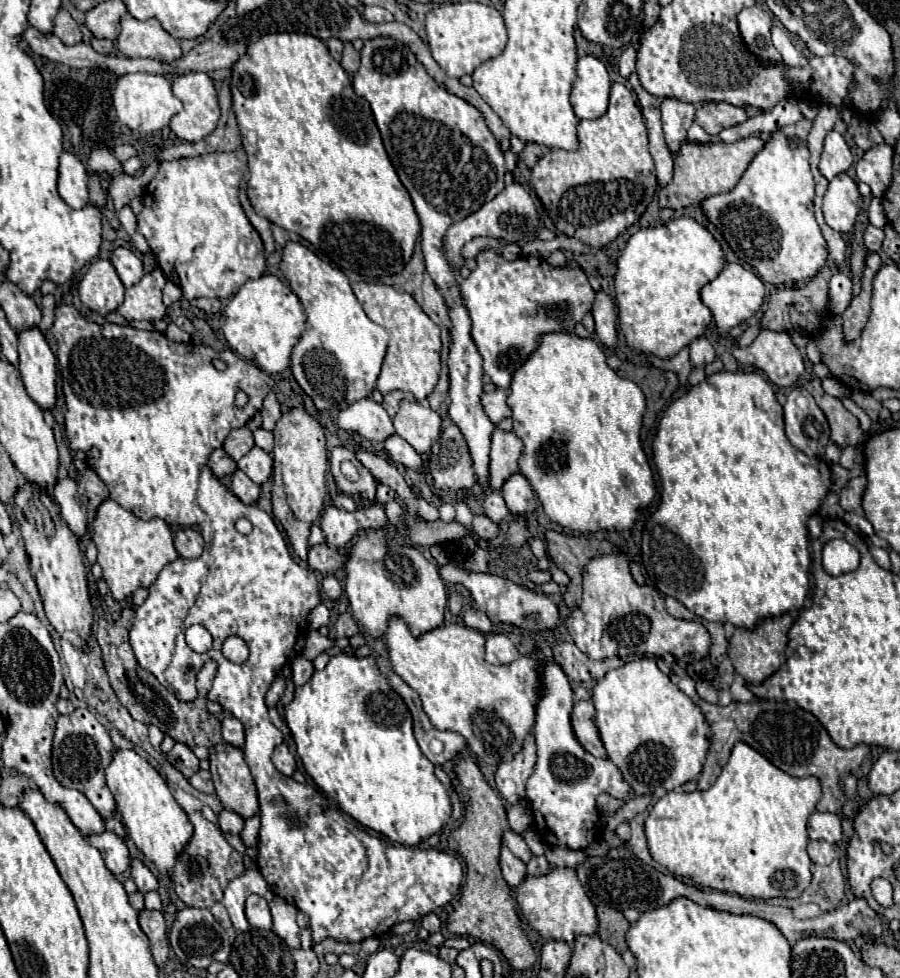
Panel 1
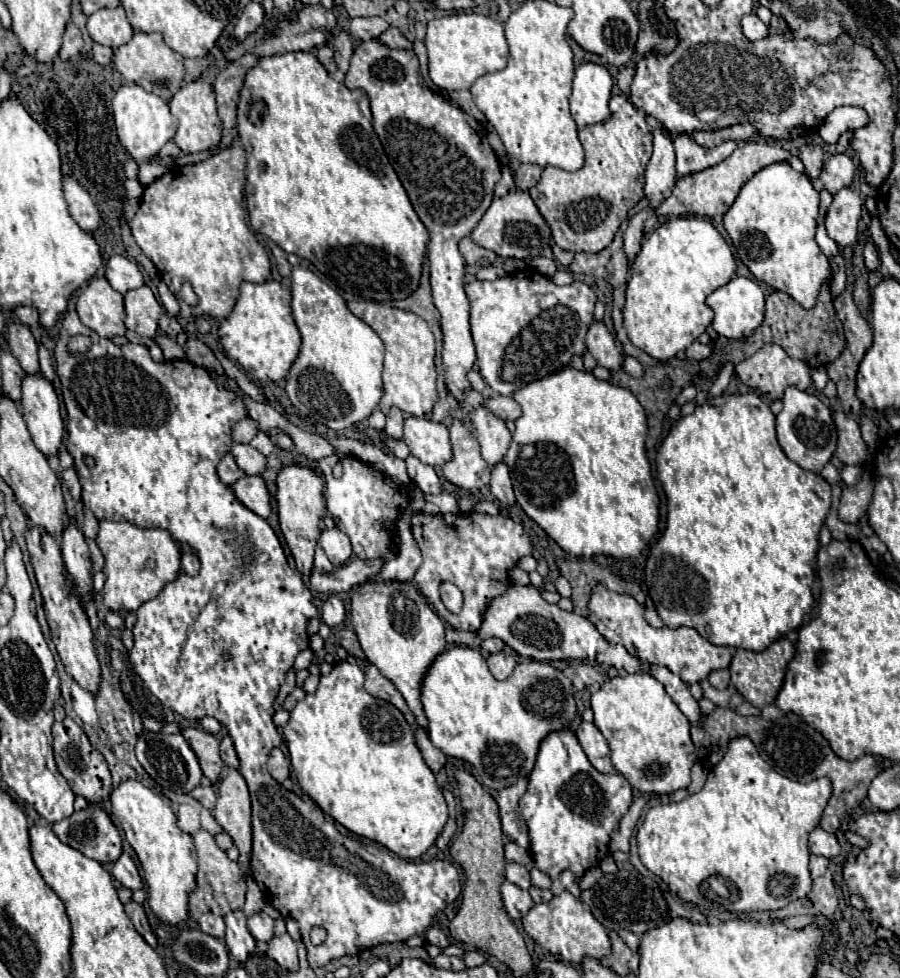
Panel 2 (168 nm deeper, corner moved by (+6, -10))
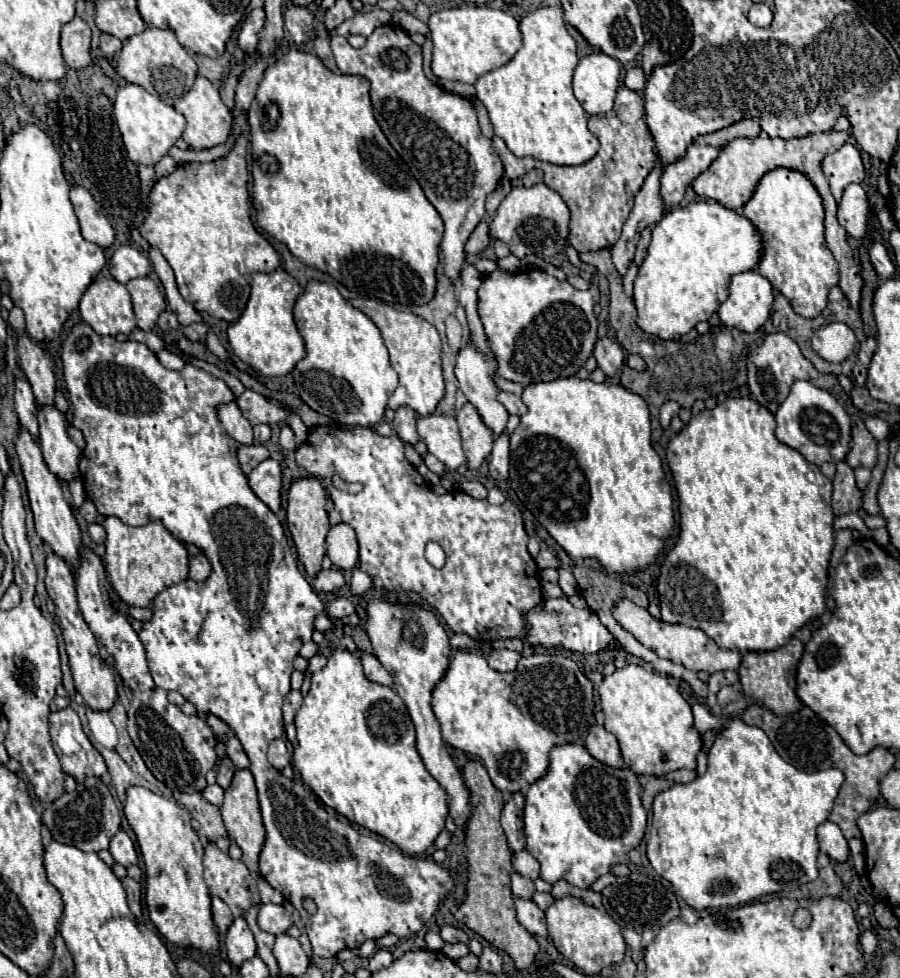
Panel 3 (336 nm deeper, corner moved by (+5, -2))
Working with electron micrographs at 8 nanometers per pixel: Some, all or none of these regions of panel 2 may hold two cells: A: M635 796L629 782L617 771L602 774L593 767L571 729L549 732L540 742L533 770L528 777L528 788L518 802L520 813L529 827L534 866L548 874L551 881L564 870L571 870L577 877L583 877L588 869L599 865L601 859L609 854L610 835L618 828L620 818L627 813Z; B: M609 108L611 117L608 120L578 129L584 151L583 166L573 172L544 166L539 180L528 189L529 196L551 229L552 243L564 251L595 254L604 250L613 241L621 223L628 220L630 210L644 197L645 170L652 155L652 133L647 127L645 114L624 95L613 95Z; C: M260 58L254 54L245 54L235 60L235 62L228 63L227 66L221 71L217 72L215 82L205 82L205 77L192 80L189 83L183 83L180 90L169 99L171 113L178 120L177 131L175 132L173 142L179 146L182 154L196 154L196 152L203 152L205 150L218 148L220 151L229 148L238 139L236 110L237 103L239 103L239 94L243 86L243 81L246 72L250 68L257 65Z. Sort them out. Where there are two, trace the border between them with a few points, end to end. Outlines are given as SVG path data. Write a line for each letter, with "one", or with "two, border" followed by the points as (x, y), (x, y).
A: one
B: one
C: two, border (211, 82), (220, 121), (220, 139), (217, 147)

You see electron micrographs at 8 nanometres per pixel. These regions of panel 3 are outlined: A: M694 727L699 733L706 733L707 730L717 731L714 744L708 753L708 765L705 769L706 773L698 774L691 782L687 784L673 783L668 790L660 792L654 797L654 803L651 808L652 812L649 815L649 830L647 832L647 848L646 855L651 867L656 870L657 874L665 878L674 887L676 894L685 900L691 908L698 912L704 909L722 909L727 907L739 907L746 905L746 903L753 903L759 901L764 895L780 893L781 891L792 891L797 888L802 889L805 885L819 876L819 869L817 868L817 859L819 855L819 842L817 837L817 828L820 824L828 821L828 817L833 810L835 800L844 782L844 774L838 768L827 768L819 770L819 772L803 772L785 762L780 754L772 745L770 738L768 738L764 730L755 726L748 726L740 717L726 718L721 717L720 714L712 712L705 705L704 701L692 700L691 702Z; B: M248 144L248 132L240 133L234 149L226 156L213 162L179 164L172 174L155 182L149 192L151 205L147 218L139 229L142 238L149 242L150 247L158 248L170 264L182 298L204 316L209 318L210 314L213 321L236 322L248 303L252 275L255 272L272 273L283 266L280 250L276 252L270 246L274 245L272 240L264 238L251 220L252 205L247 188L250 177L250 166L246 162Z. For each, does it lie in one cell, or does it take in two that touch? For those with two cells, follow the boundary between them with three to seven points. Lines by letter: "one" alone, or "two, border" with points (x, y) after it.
A: one
B: one

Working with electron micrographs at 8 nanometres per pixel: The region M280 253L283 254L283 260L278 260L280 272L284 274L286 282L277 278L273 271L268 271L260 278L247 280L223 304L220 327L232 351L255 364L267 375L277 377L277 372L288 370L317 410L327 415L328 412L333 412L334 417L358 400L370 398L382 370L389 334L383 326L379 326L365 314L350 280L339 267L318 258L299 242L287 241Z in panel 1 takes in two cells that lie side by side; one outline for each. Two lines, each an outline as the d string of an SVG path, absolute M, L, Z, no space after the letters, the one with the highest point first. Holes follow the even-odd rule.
M287 241L280 253L283 254L283 260L281 258L278 260L280 272L284 274L291 290L299 297L306 312L305 331L293 347L288 372L295 378L305 395L311 398L318 411L327 415L328 412L333 412L334 417L358 400L370 398L382 370L389 334L383 326L379 326L365 314L353 292L350 280L339 267L318 258L313 251L299 242Z
M268 271L260 278L247 280L220 312L220 327L232 351L275 377L279 376L277 372L289 370L293 347L306 327L306 312L299 297L277 277Z

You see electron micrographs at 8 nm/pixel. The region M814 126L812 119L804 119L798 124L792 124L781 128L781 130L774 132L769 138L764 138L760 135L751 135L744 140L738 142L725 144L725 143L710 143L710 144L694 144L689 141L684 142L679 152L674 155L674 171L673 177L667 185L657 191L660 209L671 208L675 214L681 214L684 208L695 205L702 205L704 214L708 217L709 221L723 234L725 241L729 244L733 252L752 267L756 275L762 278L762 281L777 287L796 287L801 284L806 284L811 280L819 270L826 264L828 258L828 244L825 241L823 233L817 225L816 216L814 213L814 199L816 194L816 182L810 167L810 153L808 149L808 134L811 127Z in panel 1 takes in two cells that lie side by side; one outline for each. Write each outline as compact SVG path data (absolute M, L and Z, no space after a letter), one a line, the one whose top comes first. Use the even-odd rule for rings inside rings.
M812 119L781 128L767 138L766 144L745 170L735 189L711 196L702 203L709 221L723 234L733 252L752 267L762 281L777 287L796 287L806 284L826 264L828 244L817 225L814 213L816 182L810 167L808 134L814 126Z
M751 135L738 142L694 144L684 142L679 152L674 155L673 177L667 185L657 191L660 209L671 208L675 214L681 214L684 208L702 205L711 196L725 194L735 189L756 154L764 148L767 138Z

